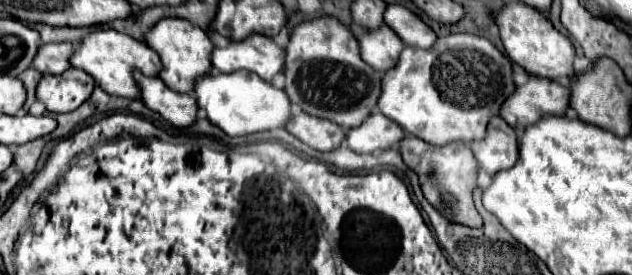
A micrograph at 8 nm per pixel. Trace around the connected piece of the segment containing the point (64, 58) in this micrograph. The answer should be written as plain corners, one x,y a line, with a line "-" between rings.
42,44
32,60
32,68
36,68
42,74
62,74
70,68
68,58
72,54
72,44

